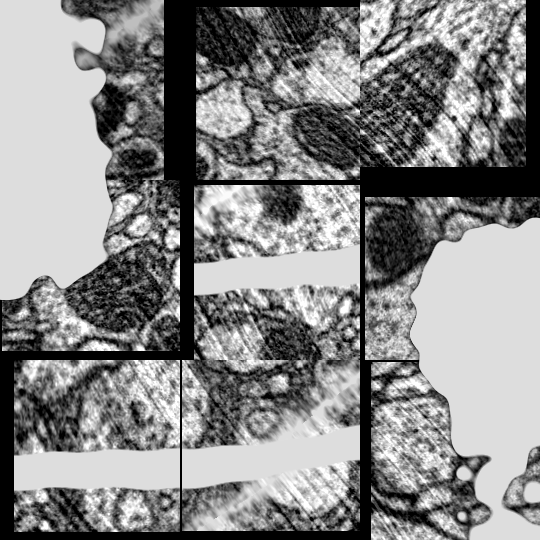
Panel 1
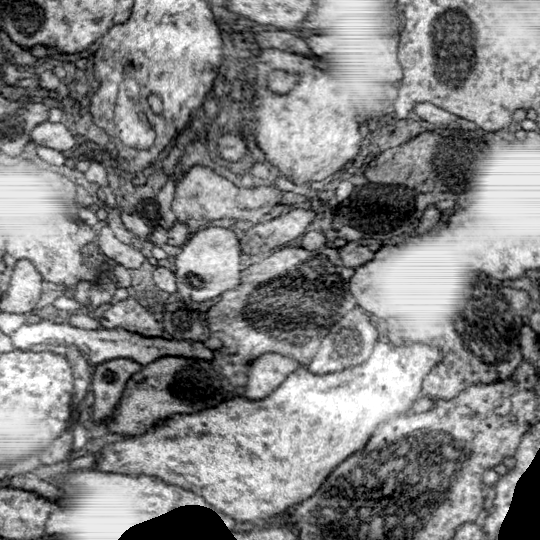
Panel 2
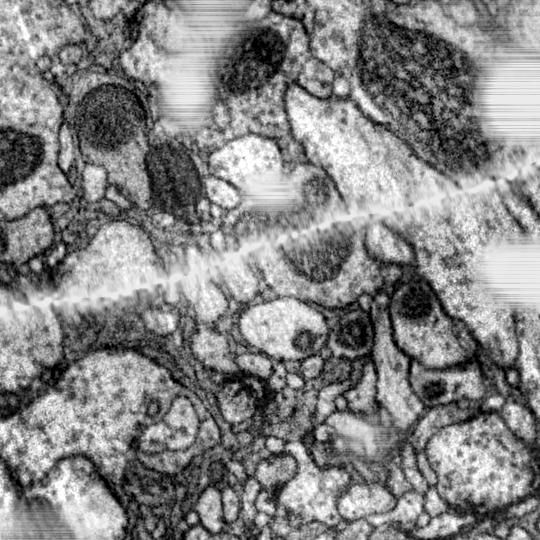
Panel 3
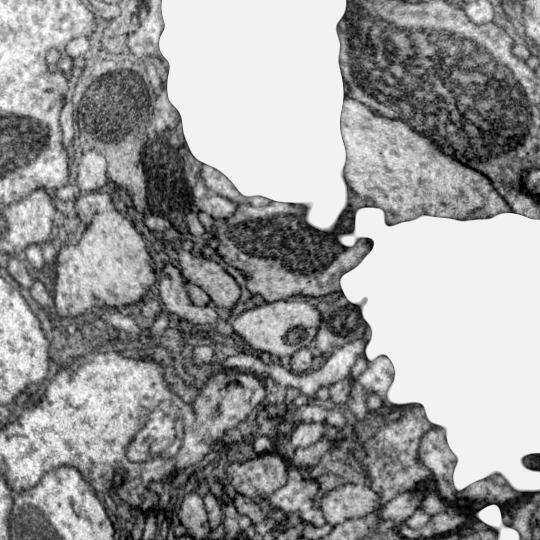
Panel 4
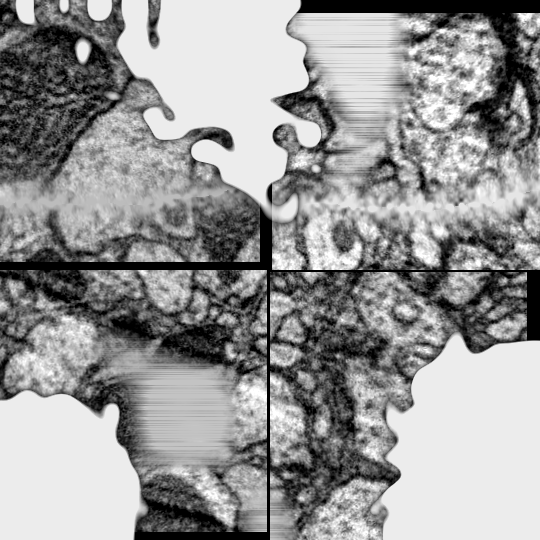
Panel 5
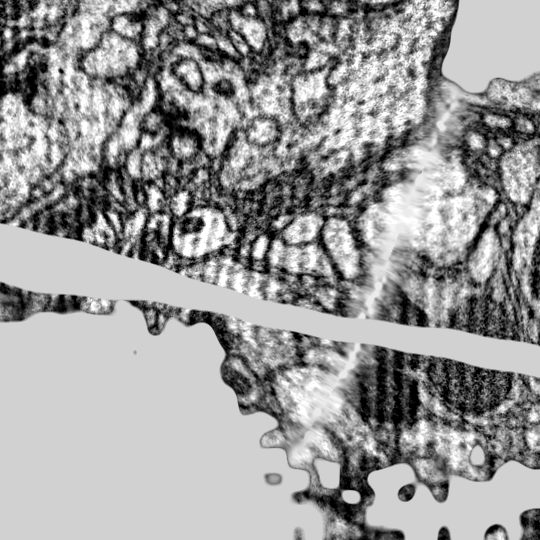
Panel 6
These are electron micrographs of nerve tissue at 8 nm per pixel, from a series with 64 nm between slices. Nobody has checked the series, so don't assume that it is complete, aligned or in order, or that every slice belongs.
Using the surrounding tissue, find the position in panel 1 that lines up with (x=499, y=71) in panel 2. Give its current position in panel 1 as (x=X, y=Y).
(x=330, y=215)

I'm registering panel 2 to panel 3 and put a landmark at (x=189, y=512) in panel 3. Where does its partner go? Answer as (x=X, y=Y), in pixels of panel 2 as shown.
(x=61, y=115)

